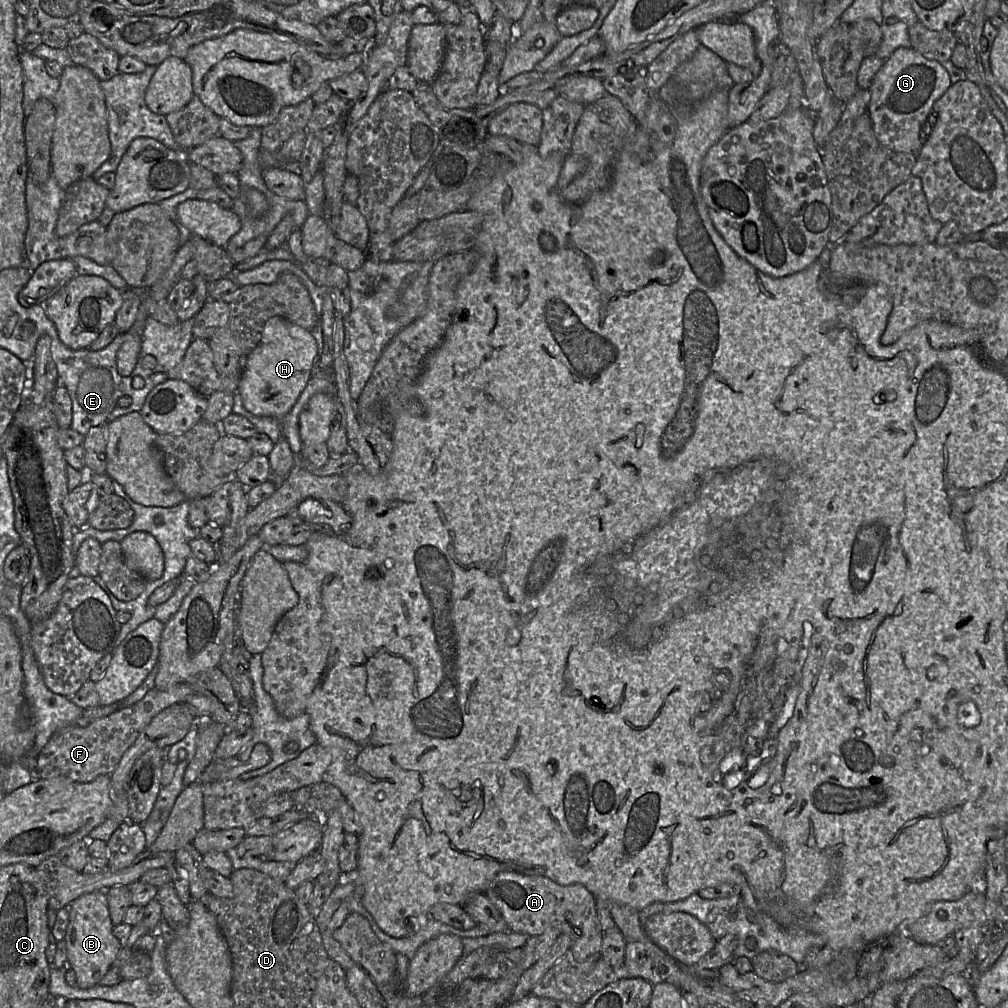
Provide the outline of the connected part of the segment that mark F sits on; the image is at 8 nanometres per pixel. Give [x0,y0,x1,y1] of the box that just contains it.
[33,683,195,783]

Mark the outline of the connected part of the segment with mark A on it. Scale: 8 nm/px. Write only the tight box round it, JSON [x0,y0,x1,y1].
[484,870,603,963]

